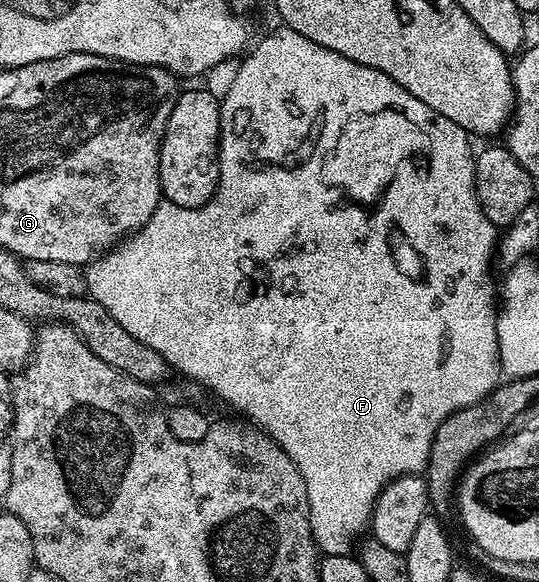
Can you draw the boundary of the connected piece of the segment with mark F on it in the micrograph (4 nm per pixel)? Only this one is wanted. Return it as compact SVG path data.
M279 27L273 31L269 37L264 37L260 42L251 46L250 52L243 58L244 62L239 65L236 57L222 59L222 63L214 63L208 73L203 74L202 85L210 91L220 101L220 178L218 187L214 195L202 207L197 209L187 209L178 207L174 203L161 200L160 206L150 215L150 219L142 228L131 237L120 242L111 251L99 256L84 269L84 282L88 285L87 296L94 298L118 323L129 333L134 335L146 347L154 347L162 359L173 370L185 373L192 381L197 381L200 385L205 385L216 397L221 397L228 405L233 405L240 413L245 413L249 417L255 428L265 432L286 455L298 467L302 479L306 483L306 495L308 496L308 506L310 507L310 527L312 528L312 538L316 541L316 548L321 554L349 555L353 552L352 540L360 532L369 528L372 520L372 509L376 505L376 500L381 491L389 485L396 477L406 477L409 475L423 474L424 468L428 465L430 455L430 443L434 439L434 431L454 411L462 411L462 407L470 407L487 397L496 388L502 377L500 367L500 352L496 342L496 315L498 312L498 301L494 296L494 285L492 289L492 277L488 274L488 268L494 265L494 254L498 249L498 227L486 219L486 215L481 211L480 204L476 198L476 188L474 187L474 148L470 142L470 134L458 123L450 123L446 115L438 115L422 99L414 99L406 87L394 83L390 75L386 75L382 70L375 69L362 63L354 63L354 59L346 59L346 55L338 55L310 39L306 35L298 35L298 31L287 27Z

